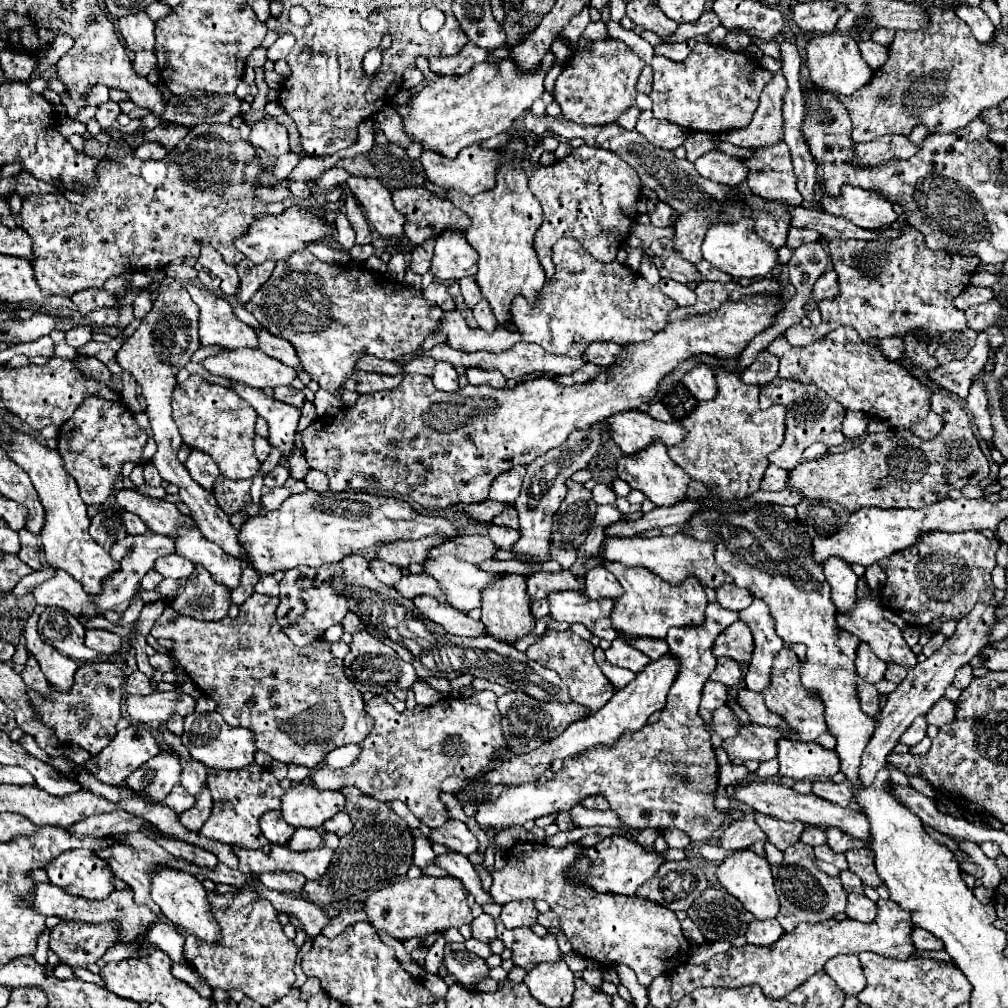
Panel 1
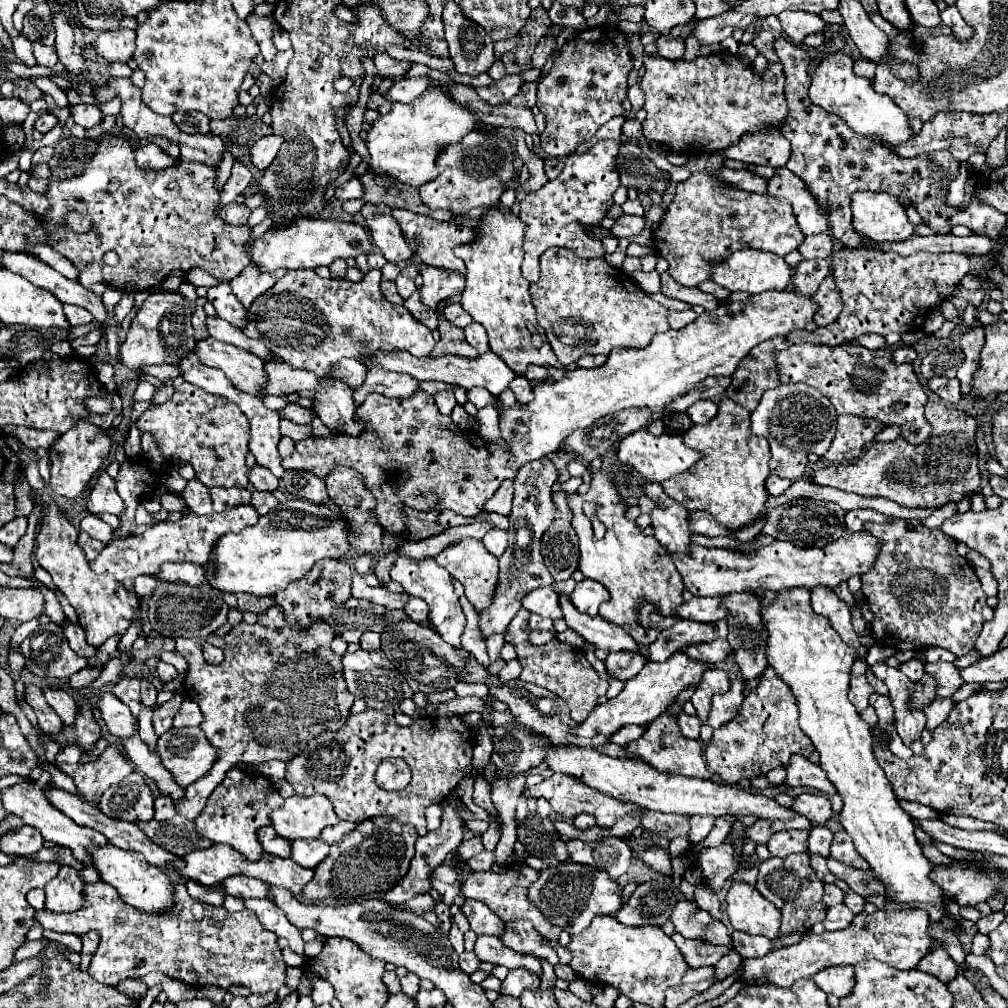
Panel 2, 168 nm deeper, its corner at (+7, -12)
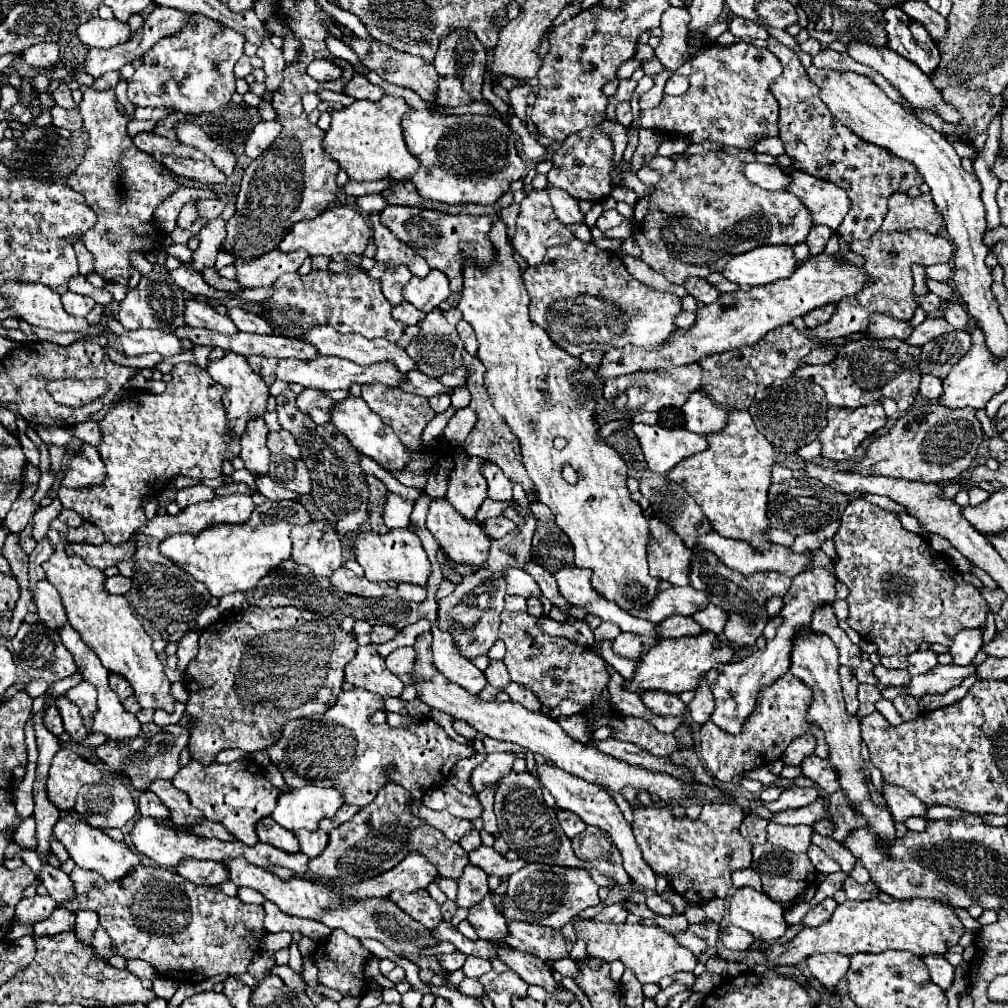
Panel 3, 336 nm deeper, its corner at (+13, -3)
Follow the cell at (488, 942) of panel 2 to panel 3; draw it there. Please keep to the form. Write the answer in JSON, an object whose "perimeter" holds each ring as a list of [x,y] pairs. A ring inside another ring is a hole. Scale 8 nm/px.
{"perimeter":[[[501,949],[499,951],[499,959],[503,963],[507,963],[509,969],[513,969],[529,985],[539,985],[547,993],[555,995],[555,999],[559,1003],[577,1001],[575,995],[569,989],[565,989],[561,983],[557,983],[553,979],[551,969],[541,959],[535,959],[535,955],[527,955],[527,953],[521,953],[521,951],[515,951],[515,949]]]}

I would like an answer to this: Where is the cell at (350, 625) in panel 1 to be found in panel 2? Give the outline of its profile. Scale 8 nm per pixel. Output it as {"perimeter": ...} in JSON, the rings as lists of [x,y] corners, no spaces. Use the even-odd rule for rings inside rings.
{"perimeter":[[[363,632],[361,640],[359,640],[363,650],[377,650],[379,648],[379,634],[377,632]]]}

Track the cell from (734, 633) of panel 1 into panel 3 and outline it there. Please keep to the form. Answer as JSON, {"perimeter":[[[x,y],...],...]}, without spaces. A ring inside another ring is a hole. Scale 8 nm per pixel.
{"perimeter":[[[673,615],[663,619],[661,623],[657,623],[657,633],[663,639],[677,639],[677,637],[685,637],[685,635],[699,635],[703,629],[685,615]]]}

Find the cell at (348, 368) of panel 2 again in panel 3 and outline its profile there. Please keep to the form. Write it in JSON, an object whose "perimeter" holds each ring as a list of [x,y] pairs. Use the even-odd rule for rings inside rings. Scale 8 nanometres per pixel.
{"perimeter":[[[215,333],[211,337],[211,347],[221,347],[225,351],[235,351],[239,355],[263,355],[263,357],[279,357],[279,359],[315,359],[313,347],[307,343],[299,343],[297,339],[277,337],[277,335],[225,335]]]}

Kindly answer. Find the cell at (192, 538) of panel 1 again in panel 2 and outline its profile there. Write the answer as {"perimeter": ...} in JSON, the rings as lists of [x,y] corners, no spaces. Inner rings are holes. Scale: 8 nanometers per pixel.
{"perimeter":[[[107,474],[99,476],[97,486],[93,488],[93,492],[87,498],[87,508],[93,514],[109,512],[109,514],[121,516],[125,512],[125,504],[115,490],[115,480],[113,478],[109,478]]]}

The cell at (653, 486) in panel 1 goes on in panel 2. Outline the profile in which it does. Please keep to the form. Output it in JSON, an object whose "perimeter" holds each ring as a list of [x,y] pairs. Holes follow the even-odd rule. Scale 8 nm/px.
{"perimeter":[[[647,482],[643,486],[643,494],[659,504],[651,512],[651,526],[655,530],[655,538],[669,552],[685,552],[685,548],[689,548],[691,536],[691,530],[687,526],[689,510],[671,496],[667,496],[663,486],[657,482]]]}

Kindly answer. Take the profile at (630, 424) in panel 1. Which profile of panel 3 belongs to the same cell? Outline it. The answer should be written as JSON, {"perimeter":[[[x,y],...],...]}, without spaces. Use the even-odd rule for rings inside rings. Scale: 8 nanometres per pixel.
{"perimeter":[[[637,423],[631,427],[639,437],[649,469],[657,473],[667,473],[685,457],[701,453],[709,447],[703,435],[695,435],[687,429],[663,429],[659,425],[645,423]]]}

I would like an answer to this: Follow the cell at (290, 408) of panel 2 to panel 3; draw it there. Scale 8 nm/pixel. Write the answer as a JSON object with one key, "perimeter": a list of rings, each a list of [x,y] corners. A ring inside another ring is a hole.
{"perimeter":[[[305,389],[297,397],[297,405],[301,407],[301,411],[311,415],[311,419],[317,425],[323,425],[323,423],[331,423],[331,411],[337,407],[337,401],[329,399],[323,391]]]}

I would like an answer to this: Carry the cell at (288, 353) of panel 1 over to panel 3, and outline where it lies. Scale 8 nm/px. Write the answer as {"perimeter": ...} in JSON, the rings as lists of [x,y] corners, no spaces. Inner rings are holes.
{"perimeter":[[[197,299],[185,301],[183,317],[185,317],[185,323],[191,327],[207,327],[207,329],[227,333],[227,335],[237,333],[237,327],[231,319],[227,319],[225,315],[219,315],[213,307],[209,307]]]}

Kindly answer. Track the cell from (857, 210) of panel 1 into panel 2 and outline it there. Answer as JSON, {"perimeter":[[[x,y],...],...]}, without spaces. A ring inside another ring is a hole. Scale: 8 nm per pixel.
{"perimeter":[[[855,192],[851,196],[851,226],[857,234],[875,242],[905,240],[913,234],[913,224],[895,196],[885,192]]]}

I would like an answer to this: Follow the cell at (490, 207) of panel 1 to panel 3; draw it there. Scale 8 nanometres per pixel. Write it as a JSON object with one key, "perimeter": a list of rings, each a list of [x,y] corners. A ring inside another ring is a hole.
{"perimeter":[[[501,219],[493,223],[493,229],[491,229],[491,233],[489,233],[489,239],[491,239],[491,243],[493,243],[495,249],[497,249],[497,261],[495,261],[495,265],[491,265],[491,267],[485,269],[485,271],[477,269],[469,259],[465,261],[463,293],[461,293],[461,299],[459,299],[457,309],[463,313],[463,319],[465,319],[465,321],[475,329],[475,333],[477,333],[477,341],[479,341],[479,353],[477,353],[477,357],[479,357],[479,361],[481,361],[481,363],[485,365],[485,369],[487,369],[485,385],[487,385],[487,389],[489,389],[489,393],[491,393],[493,407],[495,407],[495,409],[499,411],[499,415],[507,421],[507,425],[511,427],[511,431],[519,437],[523,463],[525,463],[525,469],[527,469],[529,477],[533,479],[533,483],[535,483],[535,487],[537,487],[539,501],[545,503],[545,505],[555,513],[555,525],[571,539],[573,549],[575,549],[575,565],[577,565],[577,567],[583,567],[583,569],[591,569],[591,571],[593,571],[593,575],[591,575],[593,587],[595,587],[605,599],[615,601],[621,609],[627,609],[627,611],[629,611],[629,609],[635,607],[635,605],[647,605],[647,603],[655,597],[657,585],[659,585],[659,579],[655,579],[655,577],[649,575],[649,565],[647,565],[647,523],[649,523],[649,521],[645,519],[645,515],[643,515],[639,503],[635,503],[635,501],[629,497],[631,493],[629,493],[629,489],[627,489],[627,465],[625,465],[625,461],[621,459],[621,455],[619,455],[605,439],[599,437],[599,425],[593,421],[593,417],[595,417],[595,405],[597,405],[597,401],[603,397],[603,383],[599,381],[599,377],[597,377],[597,373],[595,373],[593,367],[587,367],[579,357],[569,355],[569,353],[567,353],[565,349],[561,349],[555,341],[551,341],[549,335],[547,335],[541,327],[537,327],[537,325],[531,323],[531,319],[529,319],[529,295],[527,295],[527,289],[525,289],[525,285],[523,285],[523,277],[521,277],[519,265],[517,265],[517,261],[513,259],[513,253],[511,253],[513,249],[511,249],[511,245],[509,245],[509,241],[507,241],[507,225],[505,225]],[[559,437],[567,441],[567,445],[565,445],[563,449],[557,449],[557,447],[553,445],[553,441],[559,439]],[[563,465],[571,465],[571,467],[577,471],[577,483],[575,483],[575,485],[569,485],[567,481],[563,481],[563,477],[561,477]]]}

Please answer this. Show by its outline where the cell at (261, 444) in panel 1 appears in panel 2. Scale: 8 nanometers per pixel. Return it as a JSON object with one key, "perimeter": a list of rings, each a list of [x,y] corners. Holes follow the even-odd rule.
{"perimeter":[[[255,464],[251,468],[249,480],[255,486],[255,490],[267,490],[267,492],[277,490],[277,484],[279,484],[279,478],[275,478],[271,472],[267,472],[267,468],[261,464]]]}

